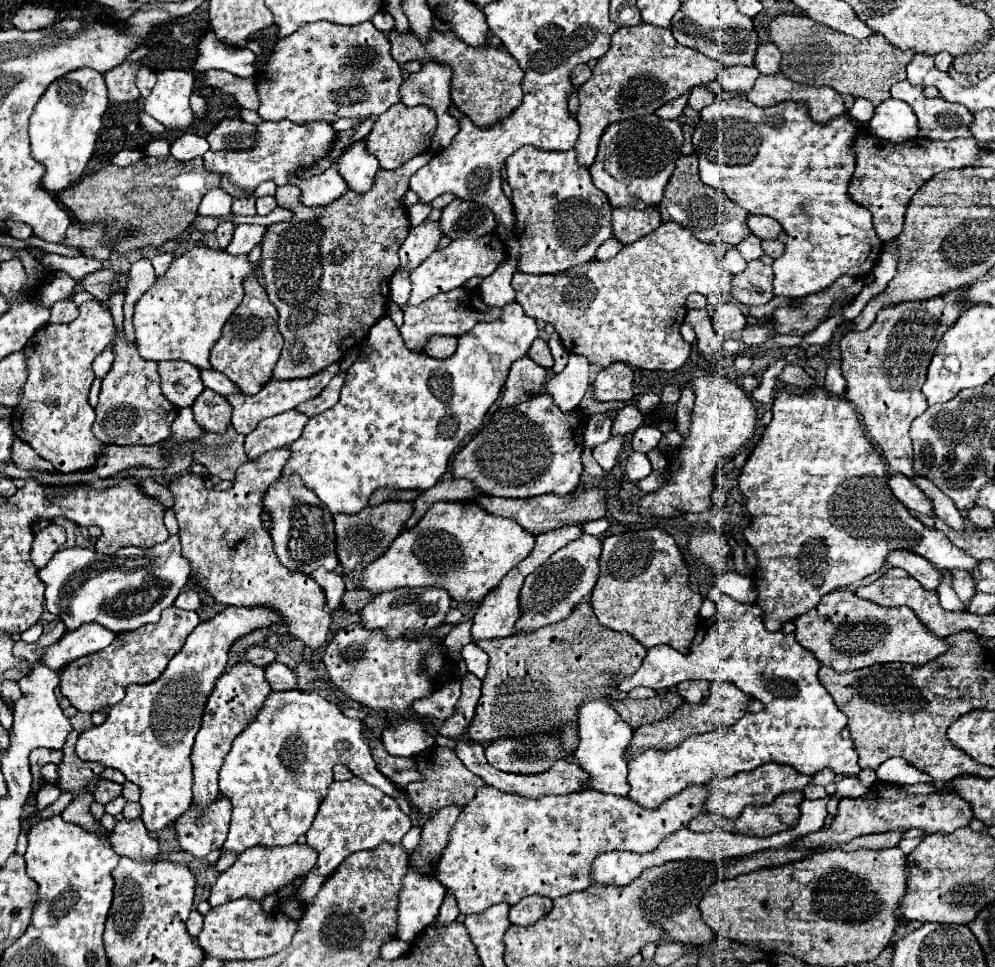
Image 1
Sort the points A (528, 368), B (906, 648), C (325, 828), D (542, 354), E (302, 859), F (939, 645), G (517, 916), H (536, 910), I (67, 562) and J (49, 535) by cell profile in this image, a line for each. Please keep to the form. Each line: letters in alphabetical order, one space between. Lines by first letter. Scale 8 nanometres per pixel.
A
B F
C
D
E
G H
I
J

